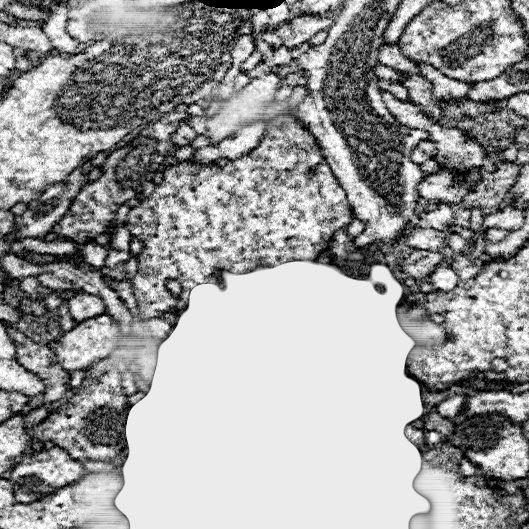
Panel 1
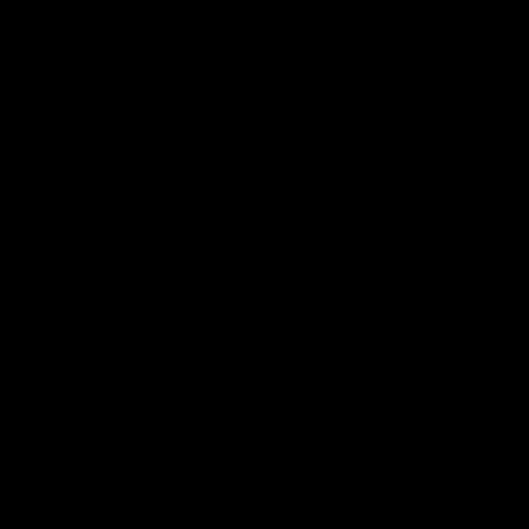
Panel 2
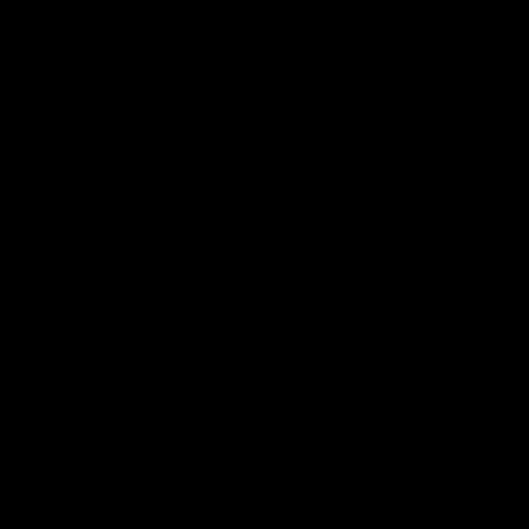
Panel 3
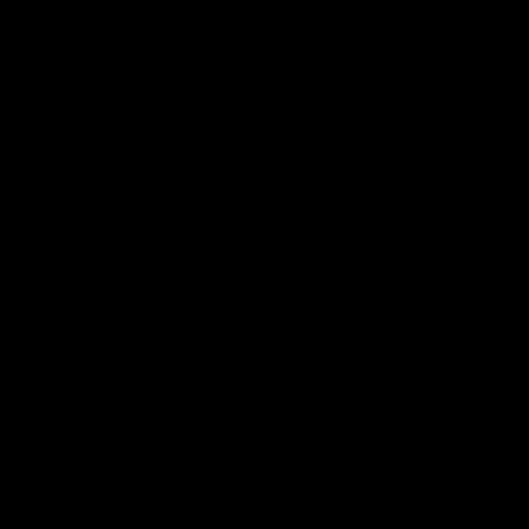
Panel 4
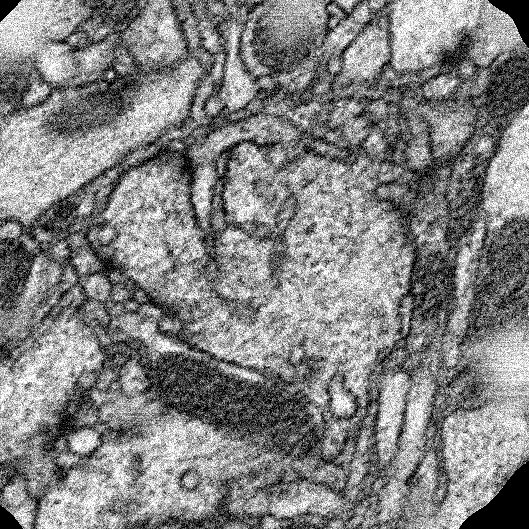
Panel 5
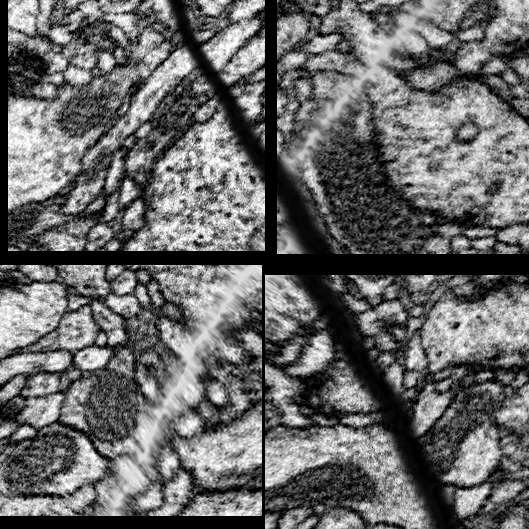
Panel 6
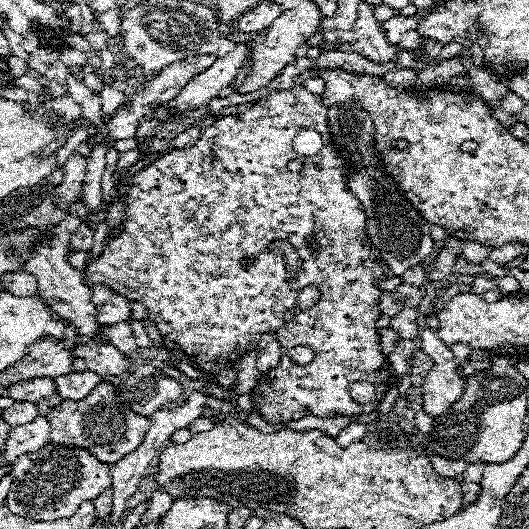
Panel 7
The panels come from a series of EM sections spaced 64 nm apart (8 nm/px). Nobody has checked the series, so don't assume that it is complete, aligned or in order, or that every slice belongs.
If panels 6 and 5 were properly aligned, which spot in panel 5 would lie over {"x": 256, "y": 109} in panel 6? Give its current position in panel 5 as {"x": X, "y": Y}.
{"x": 347, "y": 388}

